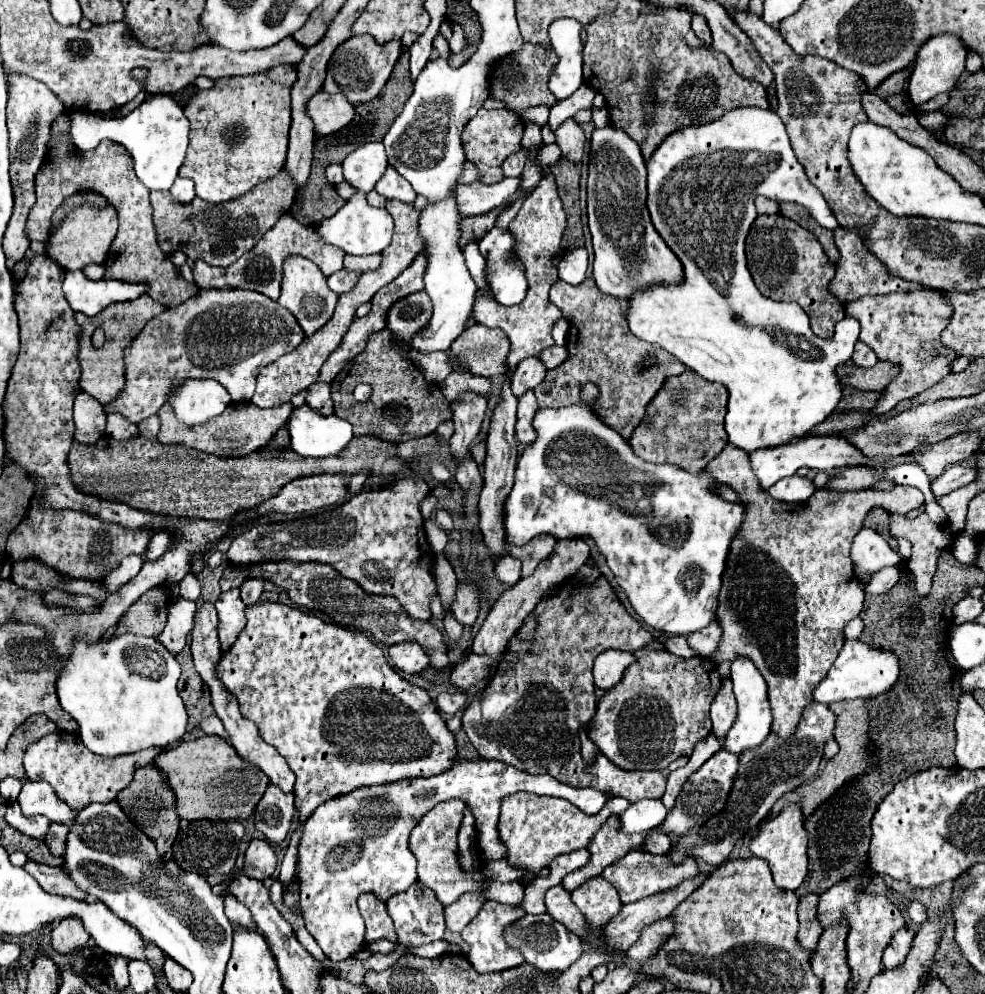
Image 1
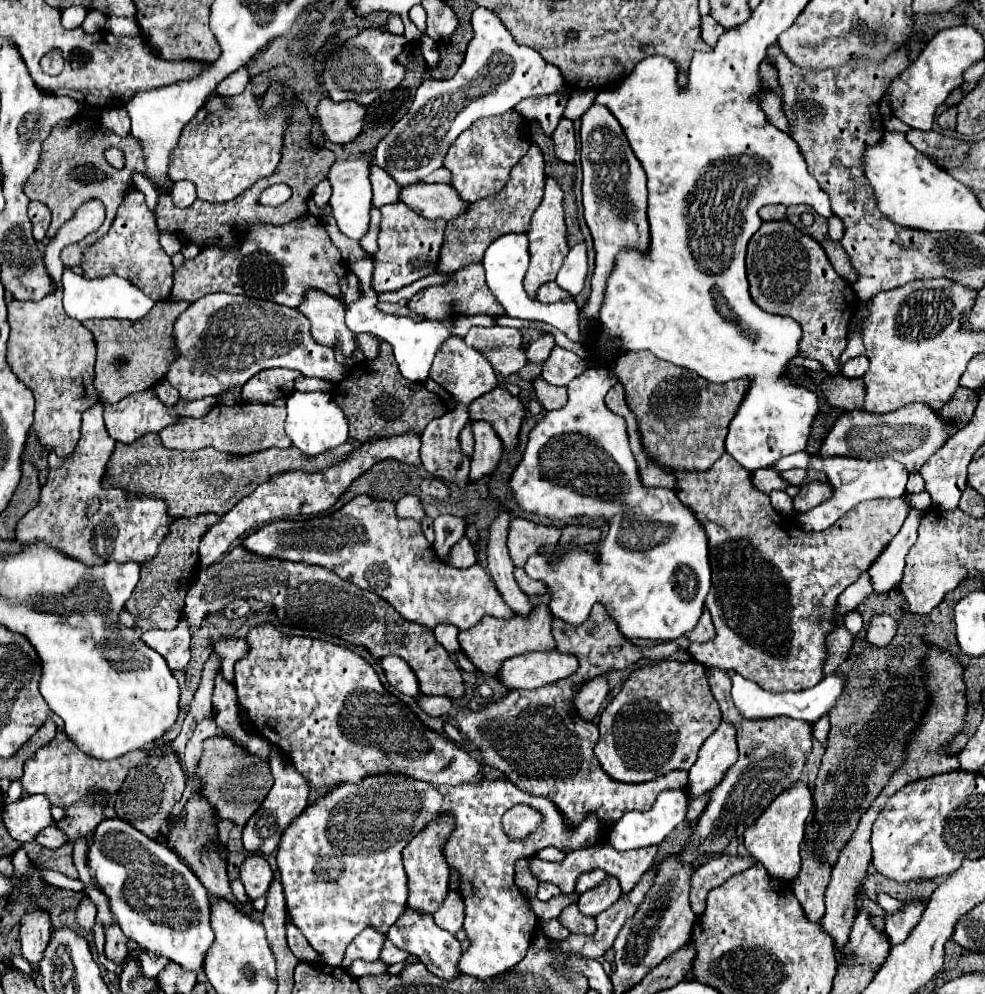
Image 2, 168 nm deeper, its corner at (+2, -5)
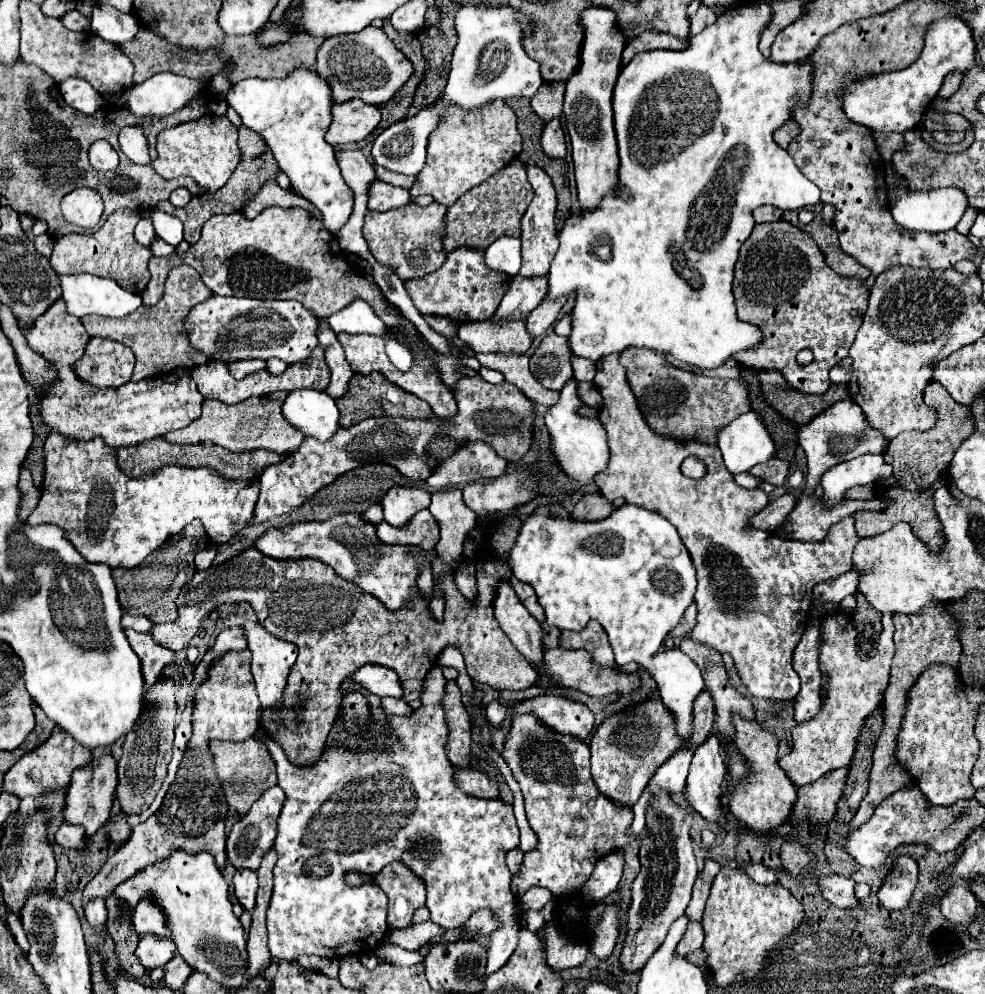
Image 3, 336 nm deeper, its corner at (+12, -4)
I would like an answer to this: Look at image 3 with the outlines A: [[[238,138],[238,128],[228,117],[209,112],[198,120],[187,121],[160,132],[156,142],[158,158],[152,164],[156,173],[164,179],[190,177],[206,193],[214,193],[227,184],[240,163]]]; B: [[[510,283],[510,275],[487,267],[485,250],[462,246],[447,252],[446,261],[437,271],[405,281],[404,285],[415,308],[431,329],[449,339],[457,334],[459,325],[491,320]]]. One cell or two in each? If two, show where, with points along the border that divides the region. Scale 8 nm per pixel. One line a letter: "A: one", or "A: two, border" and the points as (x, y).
A: one
B: two, border (423, 315), (446, 316), (451, 318), (457, 326)

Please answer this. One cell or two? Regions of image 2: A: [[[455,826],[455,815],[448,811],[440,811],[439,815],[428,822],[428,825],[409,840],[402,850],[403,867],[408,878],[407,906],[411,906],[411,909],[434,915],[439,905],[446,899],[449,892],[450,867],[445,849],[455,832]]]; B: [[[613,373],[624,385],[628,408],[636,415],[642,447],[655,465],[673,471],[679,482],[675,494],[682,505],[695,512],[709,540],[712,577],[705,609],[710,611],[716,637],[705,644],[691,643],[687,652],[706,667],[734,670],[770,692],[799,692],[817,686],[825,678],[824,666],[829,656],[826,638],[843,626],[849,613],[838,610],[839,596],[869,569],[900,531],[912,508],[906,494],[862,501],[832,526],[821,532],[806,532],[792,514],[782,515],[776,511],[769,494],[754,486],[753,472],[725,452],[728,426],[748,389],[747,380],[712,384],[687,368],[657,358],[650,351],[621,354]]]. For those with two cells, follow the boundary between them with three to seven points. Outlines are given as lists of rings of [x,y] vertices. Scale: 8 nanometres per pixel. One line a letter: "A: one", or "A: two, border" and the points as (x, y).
A: one
B: two, border (725, 453), (702, 471), (672, 470)

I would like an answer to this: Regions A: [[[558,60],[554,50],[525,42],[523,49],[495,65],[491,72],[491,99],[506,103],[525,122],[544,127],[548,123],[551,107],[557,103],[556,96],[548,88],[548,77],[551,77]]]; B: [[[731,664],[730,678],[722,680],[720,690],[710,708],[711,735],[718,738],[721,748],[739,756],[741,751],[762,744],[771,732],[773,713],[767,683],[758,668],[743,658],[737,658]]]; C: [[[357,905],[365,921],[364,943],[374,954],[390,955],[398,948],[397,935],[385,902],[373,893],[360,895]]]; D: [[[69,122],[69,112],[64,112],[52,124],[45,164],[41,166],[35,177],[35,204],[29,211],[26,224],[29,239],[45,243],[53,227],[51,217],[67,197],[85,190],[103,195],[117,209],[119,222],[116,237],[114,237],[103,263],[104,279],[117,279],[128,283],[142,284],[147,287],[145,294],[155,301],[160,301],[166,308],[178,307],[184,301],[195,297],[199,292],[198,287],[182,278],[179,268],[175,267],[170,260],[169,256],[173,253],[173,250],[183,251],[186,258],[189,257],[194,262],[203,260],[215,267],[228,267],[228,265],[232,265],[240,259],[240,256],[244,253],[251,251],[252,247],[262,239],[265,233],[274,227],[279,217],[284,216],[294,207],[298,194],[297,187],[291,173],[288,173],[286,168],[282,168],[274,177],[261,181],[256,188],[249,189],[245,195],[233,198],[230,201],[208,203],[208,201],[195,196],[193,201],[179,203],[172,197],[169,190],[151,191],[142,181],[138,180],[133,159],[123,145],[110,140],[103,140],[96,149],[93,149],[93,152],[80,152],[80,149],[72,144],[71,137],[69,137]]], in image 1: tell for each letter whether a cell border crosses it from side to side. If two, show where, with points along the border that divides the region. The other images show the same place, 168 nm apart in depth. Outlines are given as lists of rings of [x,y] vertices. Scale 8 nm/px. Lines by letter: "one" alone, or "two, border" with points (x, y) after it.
A: two, border (550, 108), (544, 104), (536, 104), (529, 106), (520, 114)
B: two, border (730, 677), (736, 701), (737, 715), (734, 723), (725, 734), (724, 747)
C: two, border (396, 942), (389, 939), (379, 939), (366, 945)
D: two, border (151, 191), (149, 201), (157, 245), (169, 255)

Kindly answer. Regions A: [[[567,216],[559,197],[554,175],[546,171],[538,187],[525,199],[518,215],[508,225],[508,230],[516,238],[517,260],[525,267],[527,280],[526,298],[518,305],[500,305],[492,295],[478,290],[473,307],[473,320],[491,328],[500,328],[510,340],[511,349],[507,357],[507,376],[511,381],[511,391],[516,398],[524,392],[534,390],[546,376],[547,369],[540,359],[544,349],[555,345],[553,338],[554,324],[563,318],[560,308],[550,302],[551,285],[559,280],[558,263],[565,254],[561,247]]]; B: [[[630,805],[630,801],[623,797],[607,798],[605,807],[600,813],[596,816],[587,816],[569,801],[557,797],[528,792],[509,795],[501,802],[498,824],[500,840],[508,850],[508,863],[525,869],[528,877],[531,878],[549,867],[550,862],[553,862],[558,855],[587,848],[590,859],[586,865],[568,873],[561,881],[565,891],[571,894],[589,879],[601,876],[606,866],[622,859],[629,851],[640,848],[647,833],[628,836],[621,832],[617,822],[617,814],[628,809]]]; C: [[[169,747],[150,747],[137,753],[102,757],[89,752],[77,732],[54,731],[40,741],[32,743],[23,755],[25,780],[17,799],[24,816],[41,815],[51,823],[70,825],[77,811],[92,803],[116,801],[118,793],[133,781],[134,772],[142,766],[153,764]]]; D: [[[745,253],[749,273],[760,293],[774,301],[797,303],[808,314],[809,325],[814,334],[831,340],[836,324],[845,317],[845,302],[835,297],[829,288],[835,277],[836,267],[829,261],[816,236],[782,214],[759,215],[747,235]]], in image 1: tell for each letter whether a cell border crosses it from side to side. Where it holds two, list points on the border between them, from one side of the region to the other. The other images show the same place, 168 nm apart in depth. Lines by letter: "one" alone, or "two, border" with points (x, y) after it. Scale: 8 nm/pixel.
A: two, border (538, 356), (525, 357), (515, 367), (510, 377)
B: two, border (616, 816), (610, 816), (597, 829), (590, 837), (587, 848)
C: two, border (25, 780), (44, 780), (57, 796), (76, 812)
D: one

